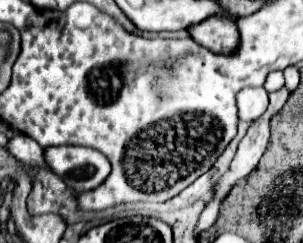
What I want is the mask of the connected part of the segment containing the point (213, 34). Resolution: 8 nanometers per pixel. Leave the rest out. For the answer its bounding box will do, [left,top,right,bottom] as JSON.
[190,16,240,56]

